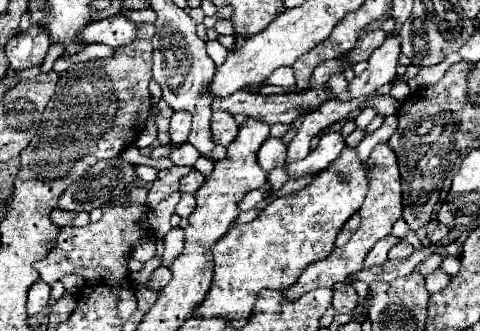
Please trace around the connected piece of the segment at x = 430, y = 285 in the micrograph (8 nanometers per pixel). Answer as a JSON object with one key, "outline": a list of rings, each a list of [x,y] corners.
{"outline":[[[438,267],[434,273],[430,273],[426,277],[426,289],[428,289],[428,293],[438,293],[440,289],[444,289],[450,283],[450,279],[452,277],[442,267]]]}

